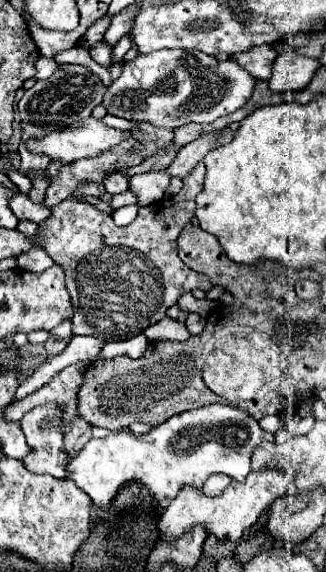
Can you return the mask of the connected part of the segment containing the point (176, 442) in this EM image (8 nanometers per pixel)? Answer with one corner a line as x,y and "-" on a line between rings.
210,403
194,411
178,413
144,435
118,431
104,439
90,439
68,463
66,477
72,479
98,507
108,507
122,483
140,481
150,489
158,509
164,511
166,501
174,499
182,485
202,487
212,473
224,473
236,481
246,479
250,473
252,451
264,439
270,439
270,433
266,433
258,419
248,411
232,405

